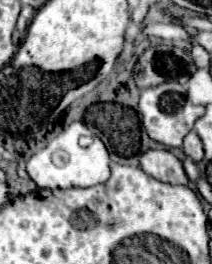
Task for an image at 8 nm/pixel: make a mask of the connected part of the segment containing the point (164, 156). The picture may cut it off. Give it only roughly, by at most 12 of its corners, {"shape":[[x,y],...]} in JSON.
{"shape":[[148,149],[138,163],[154,179],[188,183],[182,163],[166,149]]}

